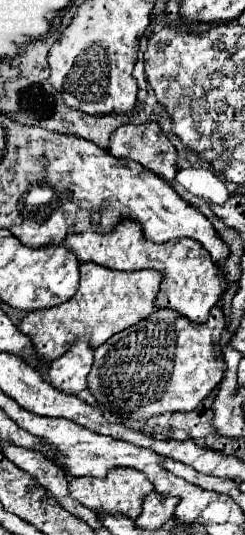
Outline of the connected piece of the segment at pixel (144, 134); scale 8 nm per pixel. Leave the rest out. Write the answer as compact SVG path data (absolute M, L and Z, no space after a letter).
M149 122L143 126L121 126L111 134L109 154L115 158L131 158L171 182L177 174L177 152L159 124Z

